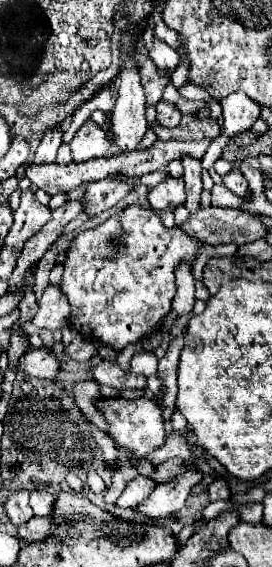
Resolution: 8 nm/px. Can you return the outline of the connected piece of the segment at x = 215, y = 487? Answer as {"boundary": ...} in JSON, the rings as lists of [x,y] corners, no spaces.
{"boundary":[[[215,479],[211,485],[209,485],[209,499],[211,501],[227,501],[231,497],[229,493],[229,487],[227,487],[227,481],[225,479]]]}

